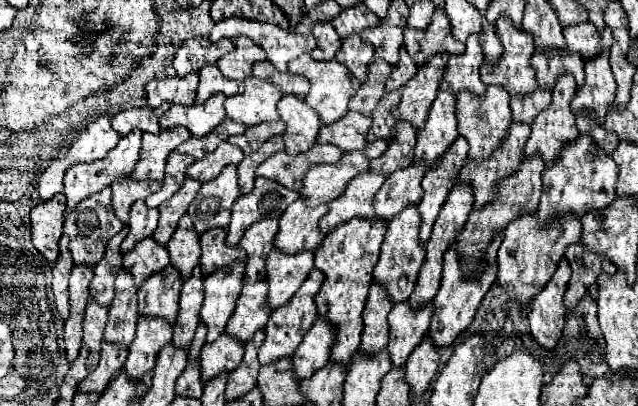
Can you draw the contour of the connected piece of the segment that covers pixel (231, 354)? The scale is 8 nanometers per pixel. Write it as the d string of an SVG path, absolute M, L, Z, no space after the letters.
M221 334L215 342L205 344L201 350L201 382L219 376L219 372L233 372L243 360L245 344Z

